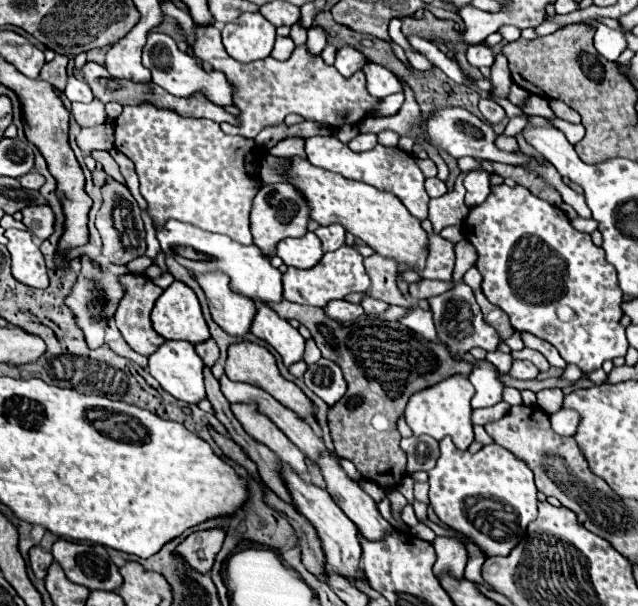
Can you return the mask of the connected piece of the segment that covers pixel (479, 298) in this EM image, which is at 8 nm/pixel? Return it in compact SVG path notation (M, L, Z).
M476 292L476 302L478 302L480 308L482 308L484 320L486 320L486 322L488 322L488 324L498 332L498 336L500 336L502 342L514 334L514 328L508 324L510 318L508 318L508 316L506 316L498 306L490 304L490 302L486 300L484 294L478 294L478 292Z

